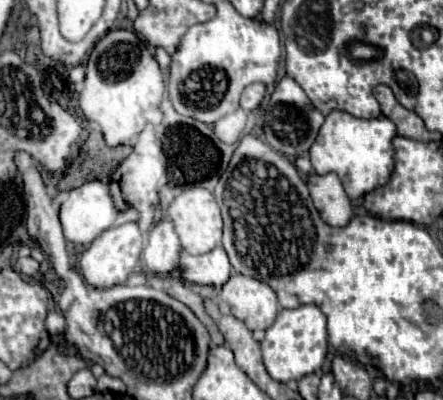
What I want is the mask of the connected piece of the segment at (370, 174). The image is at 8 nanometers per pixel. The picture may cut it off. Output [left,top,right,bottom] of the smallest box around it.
[311,113,397,201]

